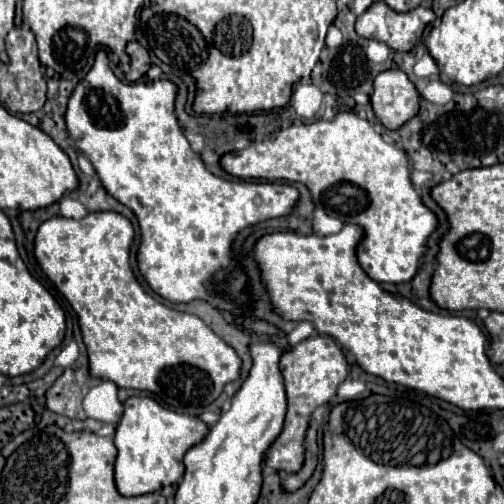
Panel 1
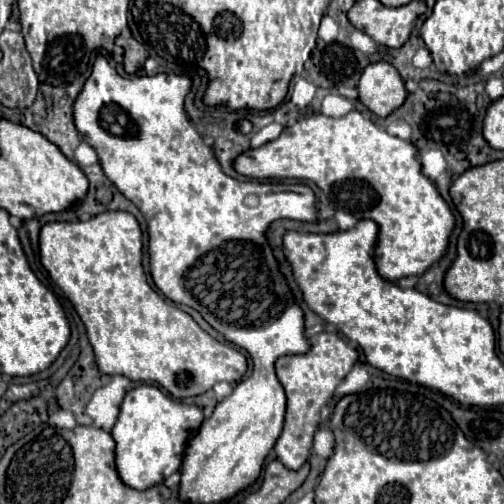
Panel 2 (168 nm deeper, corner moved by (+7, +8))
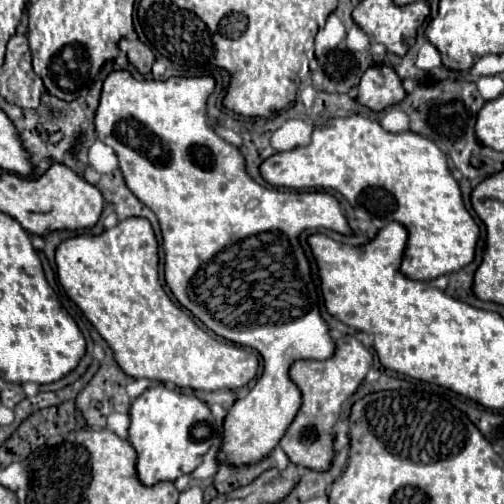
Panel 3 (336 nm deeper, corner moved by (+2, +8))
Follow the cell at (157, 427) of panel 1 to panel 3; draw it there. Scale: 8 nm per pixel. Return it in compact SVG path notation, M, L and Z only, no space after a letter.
M163 384L147 388L131 404L129 416L129 442L137 452L137 476L145 486L155 486L163 480L173 482L183 474L191 474L201 464L205 452L221 438L205 402L197 396L165 388Z

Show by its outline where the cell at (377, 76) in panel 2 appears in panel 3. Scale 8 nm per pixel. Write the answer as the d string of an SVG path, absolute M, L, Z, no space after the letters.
M387 64L371 66L359 82L359 104L373 112L383 112L385 108L399 104L405 98L405 90L397 72Z

